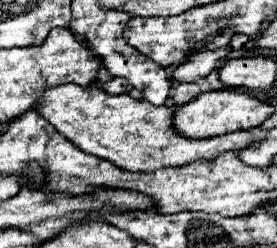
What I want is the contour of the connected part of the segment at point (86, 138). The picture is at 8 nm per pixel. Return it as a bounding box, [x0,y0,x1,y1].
[36,85,256,173]

